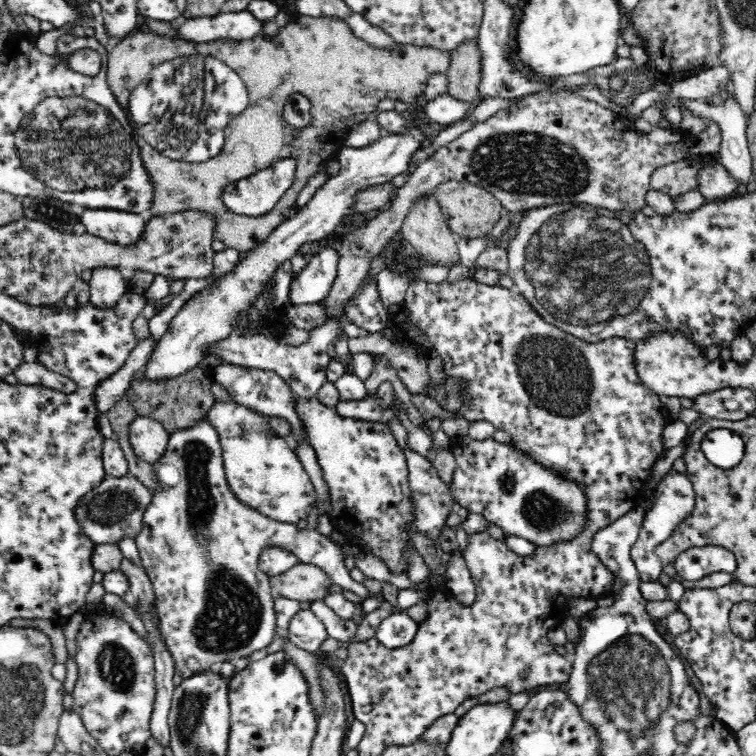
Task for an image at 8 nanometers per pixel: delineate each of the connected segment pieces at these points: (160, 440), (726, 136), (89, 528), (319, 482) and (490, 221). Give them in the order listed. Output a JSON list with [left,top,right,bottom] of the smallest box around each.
[[128,416,170,465],[674,96,753,187],[75,477,151,544],[212,363,332,516],[433,181,506,238]]

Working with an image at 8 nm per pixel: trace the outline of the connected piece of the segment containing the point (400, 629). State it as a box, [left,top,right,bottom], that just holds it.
[375,613,418,648]

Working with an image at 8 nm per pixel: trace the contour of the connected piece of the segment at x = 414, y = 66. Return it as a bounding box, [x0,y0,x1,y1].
[106,14,451,253]

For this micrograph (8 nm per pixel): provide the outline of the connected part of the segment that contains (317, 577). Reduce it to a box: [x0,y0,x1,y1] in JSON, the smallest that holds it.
[270,562,333,602]

